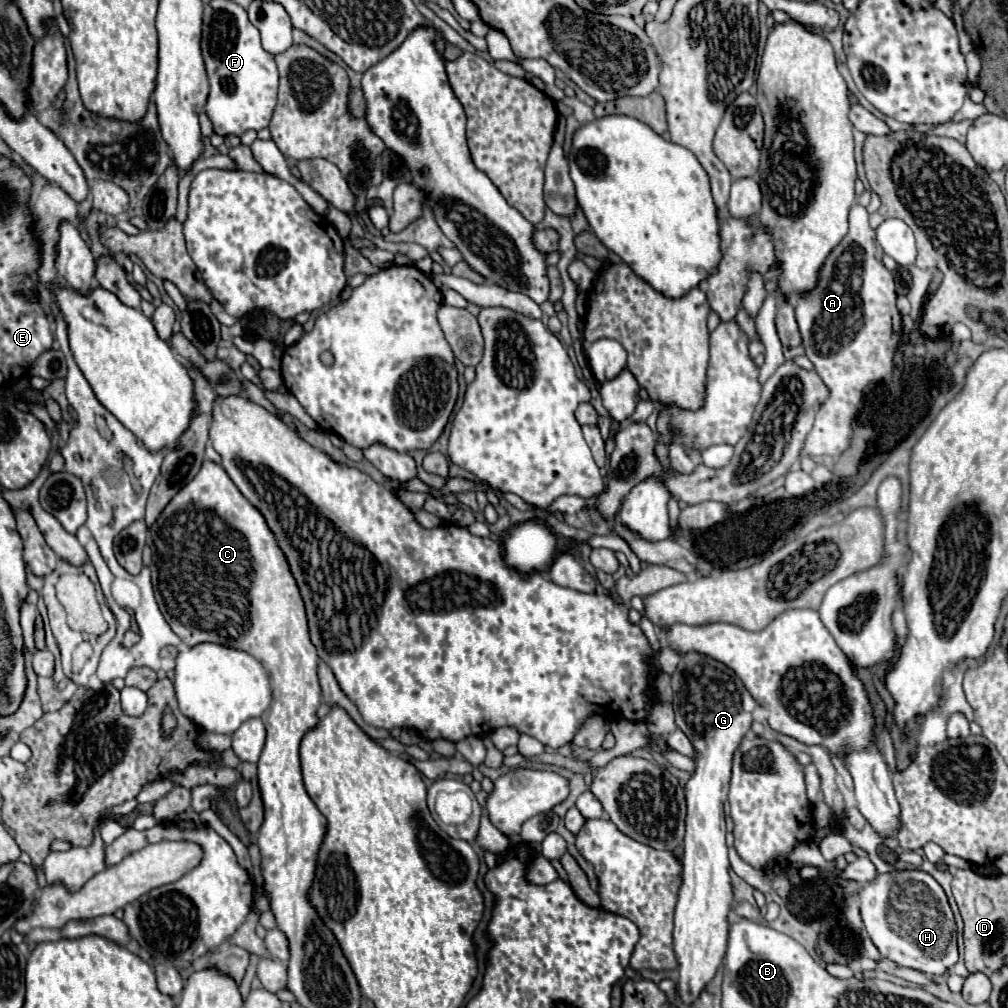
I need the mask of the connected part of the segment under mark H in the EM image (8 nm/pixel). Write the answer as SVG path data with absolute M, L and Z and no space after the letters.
M894 871L886 875L878 875L876 881L868 883L860 891L862 901L862 921L864 927L878 947L880 955L894 961L900 967L910 967L922 971L926 975L944 975L958 961L958 945L956 945L956 921L950 911L948 899L942 887L922 871Z

